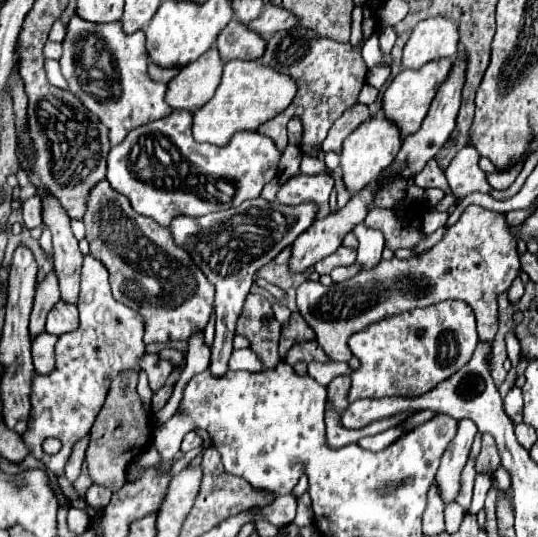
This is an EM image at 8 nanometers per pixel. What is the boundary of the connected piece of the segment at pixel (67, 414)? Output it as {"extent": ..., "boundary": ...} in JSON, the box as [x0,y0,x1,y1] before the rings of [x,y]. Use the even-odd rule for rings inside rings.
{"extent":[23,255,145,475],"boundary":[[[91,255],[83,259],[81,271],[81,297],[79,297],[79,327],[63,333],[57,341],[57,365],[51,375],[33,377],[31,389],[31,425],[23,433],[23,439],[33,457],[45,463],[53,475],[63,475],[67,457],[79,437],[89,433],[99,409],[103,407],[111,381],[127,371],[137,369],[139,357],[145,353],[143,343],[143,319],[133,309],[119,305],[113,299],[107,269],[99,265]],[[47,437],[57,437],[63,447],[57,455],[47,455],[41,443]]]}

